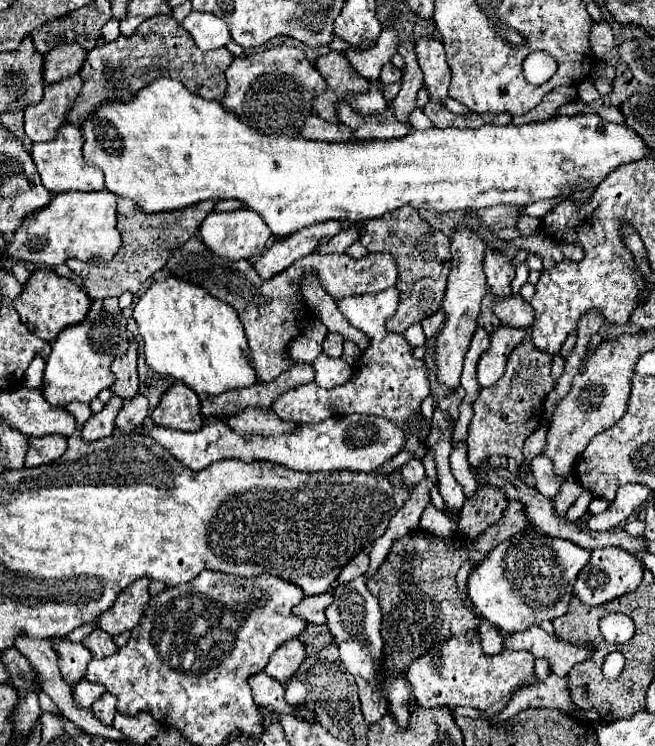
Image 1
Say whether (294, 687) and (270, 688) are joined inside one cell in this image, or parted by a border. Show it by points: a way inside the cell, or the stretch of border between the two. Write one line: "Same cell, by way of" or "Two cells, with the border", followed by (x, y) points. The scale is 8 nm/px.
Two cells, with the border (285, 686), (285, 698), (287, 699), (287, 702), (290, 703), (290, 705), (306, 705)

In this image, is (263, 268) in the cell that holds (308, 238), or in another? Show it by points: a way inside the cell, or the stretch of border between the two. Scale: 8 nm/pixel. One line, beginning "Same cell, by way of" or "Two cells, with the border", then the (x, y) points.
Same cell, by way of (288, 260)

